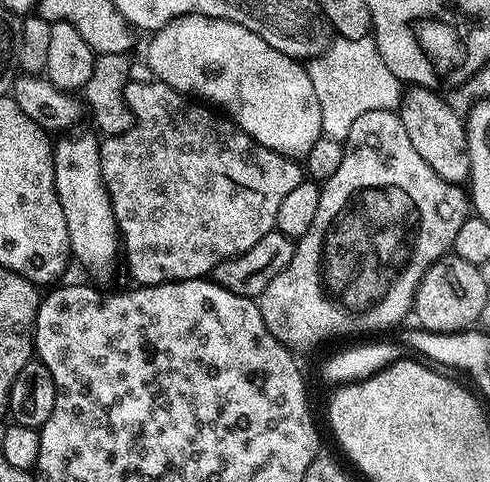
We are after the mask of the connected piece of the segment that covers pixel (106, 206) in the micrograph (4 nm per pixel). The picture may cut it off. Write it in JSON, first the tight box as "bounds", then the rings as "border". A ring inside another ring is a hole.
{"bounds":[53,134,120,274],"border":[[[78,134],[75,138],[62,136],[59,142],[53,143],[54,152],[54,195],[60,200],[60,208],[64,208],[64,220],[68,224],[68,240],[73,261],[79,262],[90,274],[106,274],[120,258],[120,235],[118,221],[114,219],[114,209],[106,191],[106,181],[100,172],[100,156],[98,155],[99,139],[90,134]]]}

